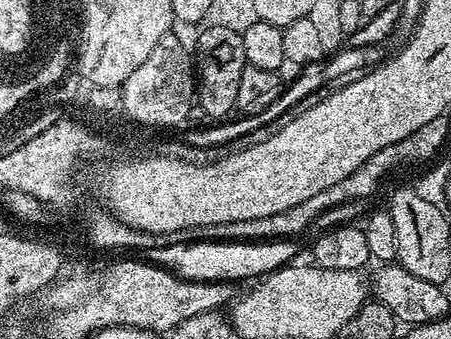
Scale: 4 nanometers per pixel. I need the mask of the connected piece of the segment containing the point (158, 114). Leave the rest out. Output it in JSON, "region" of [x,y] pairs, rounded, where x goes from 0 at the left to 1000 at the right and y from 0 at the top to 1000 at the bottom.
{"region":[[[375,94],[359,118],[350,118],[333,165],[324,165],[324,177],[315,177],[315,189],[306,189],[306,201],[297,201],[297,212],[279,224],[273,254],[264,257],[264,322],[275,324],[286,363],[330,378],[406,375],[426,324],[430,330],[430,304],[437,298],[430,159],[419,139],[417,147],[408,139],[404,115],[388,112],[386,103],[388,97]]]}

